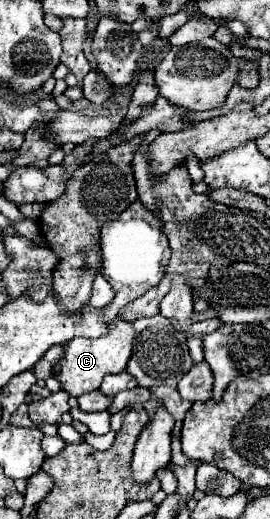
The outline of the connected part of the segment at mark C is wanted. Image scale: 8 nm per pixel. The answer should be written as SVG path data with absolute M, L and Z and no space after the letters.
M117 320L115 328L107 336L87 340L87 338L75 338L65 346L65 356L61 360L61 372L57 380L63 384L63 390L69 392L71 396L81 396L83 392L97 390L105 374L119 374L125 370L131 352L133 352L133 338L135 338L135 328L129 322Z

